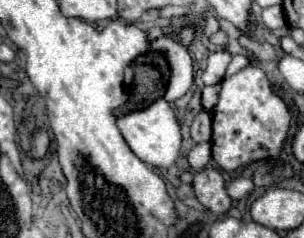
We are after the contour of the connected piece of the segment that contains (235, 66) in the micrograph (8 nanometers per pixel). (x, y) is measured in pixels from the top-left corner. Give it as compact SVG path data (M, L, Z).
M234 54L234 56L232 56L232 62L230 62L228 70L226 70L226 76L232 76L234 72L244 70L244 68L246 68L246 66L250 66L250 64L252 64L250 56L244 56L244 54Z

